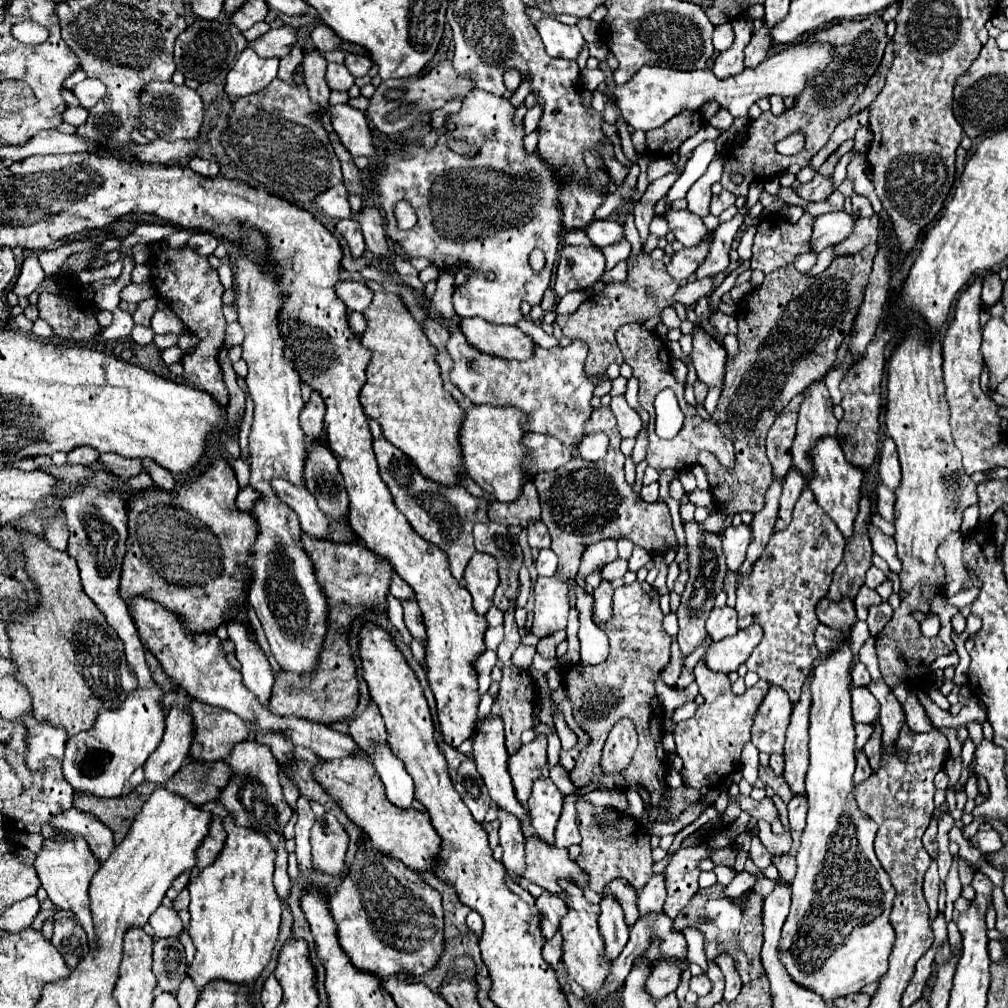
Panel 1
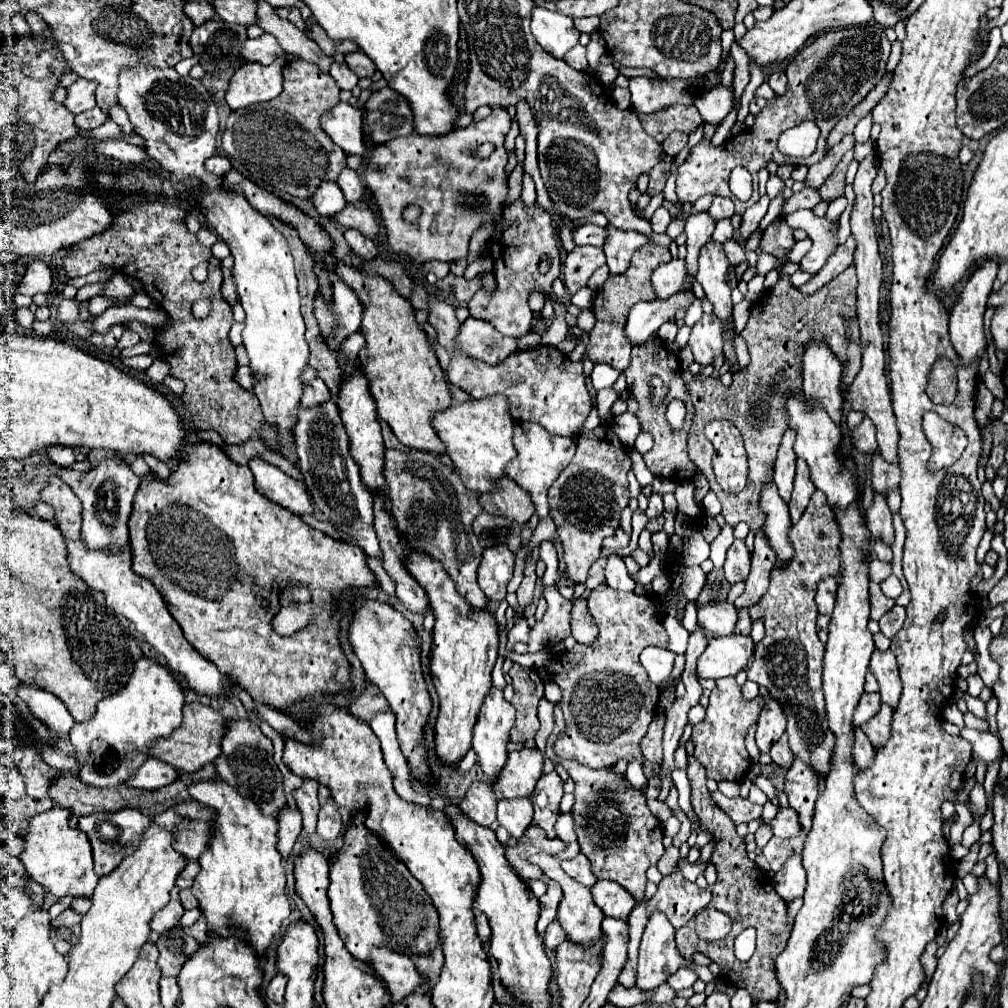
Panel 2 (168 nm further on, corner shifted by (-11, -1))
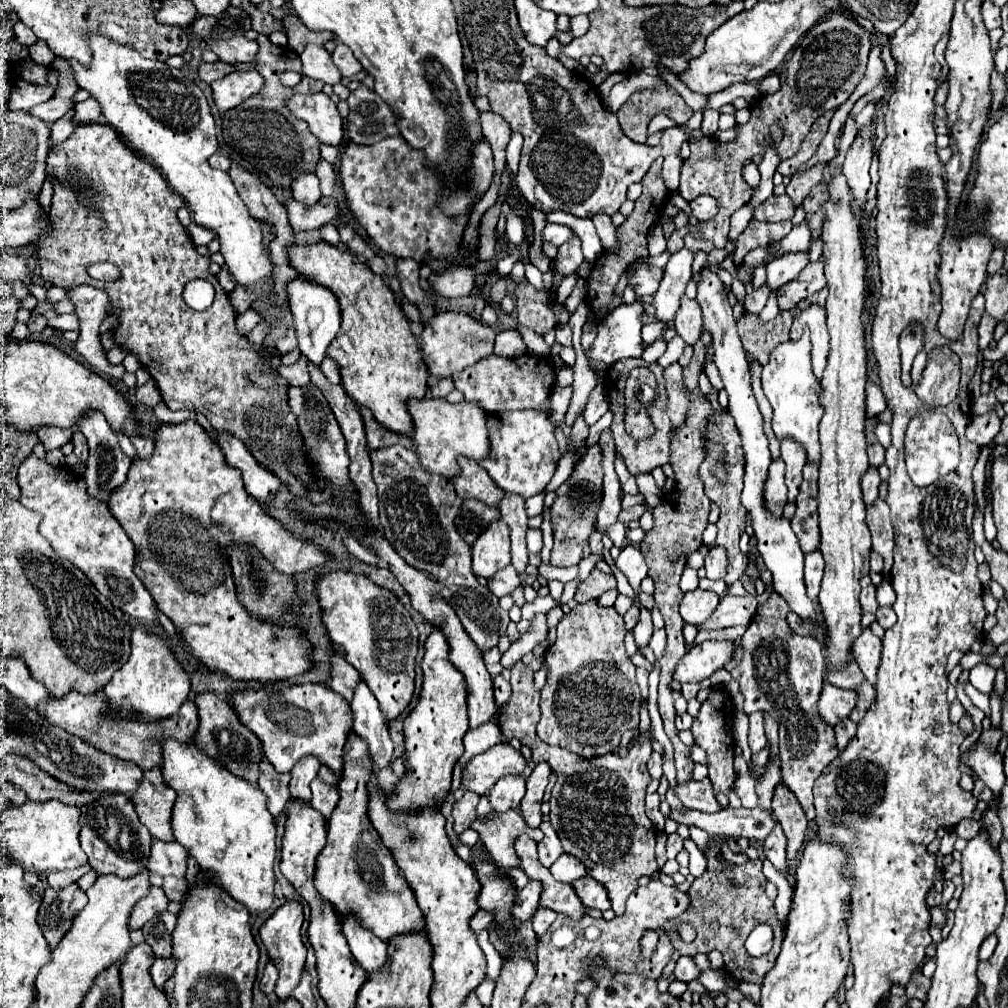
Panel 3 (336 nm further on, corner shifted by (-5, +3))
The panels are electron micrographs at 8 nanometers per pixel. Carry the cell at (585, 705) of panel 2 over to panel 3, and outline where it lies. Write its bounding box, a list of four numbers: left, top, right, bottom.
[538,601,640,757]

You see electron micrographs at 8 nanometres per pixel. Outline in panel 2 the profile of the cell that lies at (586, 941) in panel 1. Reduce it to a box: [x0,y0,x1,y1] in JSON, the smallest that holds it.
[532,855,606,947]

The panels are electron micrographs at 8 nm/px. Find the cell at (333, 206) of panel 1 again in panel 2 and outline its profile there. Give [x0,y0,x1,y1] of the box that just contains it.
[312,183,348,217]

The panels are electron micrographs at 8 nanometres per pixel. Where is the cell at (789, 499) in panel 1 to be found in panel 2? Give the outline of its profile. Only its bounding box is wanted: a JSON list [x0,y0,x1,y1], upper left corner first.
[788,459,816,525]

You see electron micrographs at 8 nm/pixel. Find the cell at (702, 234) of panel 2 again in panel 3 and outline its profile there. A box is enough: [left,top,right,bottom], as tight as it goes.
[654,249,694,321]

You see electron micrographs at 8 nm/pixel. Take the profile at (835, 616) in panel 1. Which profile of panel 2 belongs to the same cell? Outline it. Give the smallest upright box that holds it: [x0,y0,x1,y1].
[816,579,838,617]

